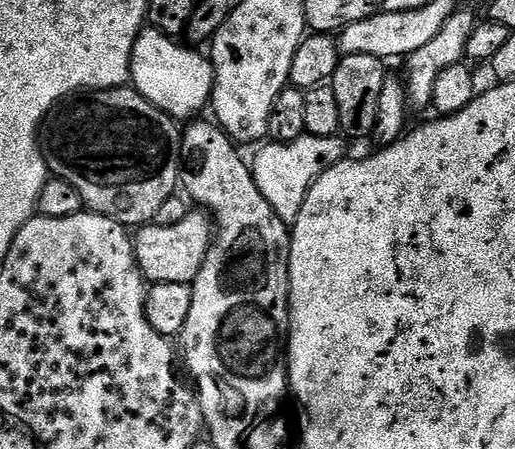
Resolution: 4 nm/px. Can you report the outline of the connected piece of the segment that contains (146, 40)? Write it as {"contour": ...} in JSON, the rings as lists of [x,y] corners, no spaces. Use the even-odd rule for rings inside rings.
{"contour":[[[153,28],[143,29],[132,48],[130,82],[148,101],[156,104],[175,120],[194,120],[202,109],[211,105],[210,94],[214,90],[214,65],[205,53],[197,54],[189,45],[168,37]]]}

